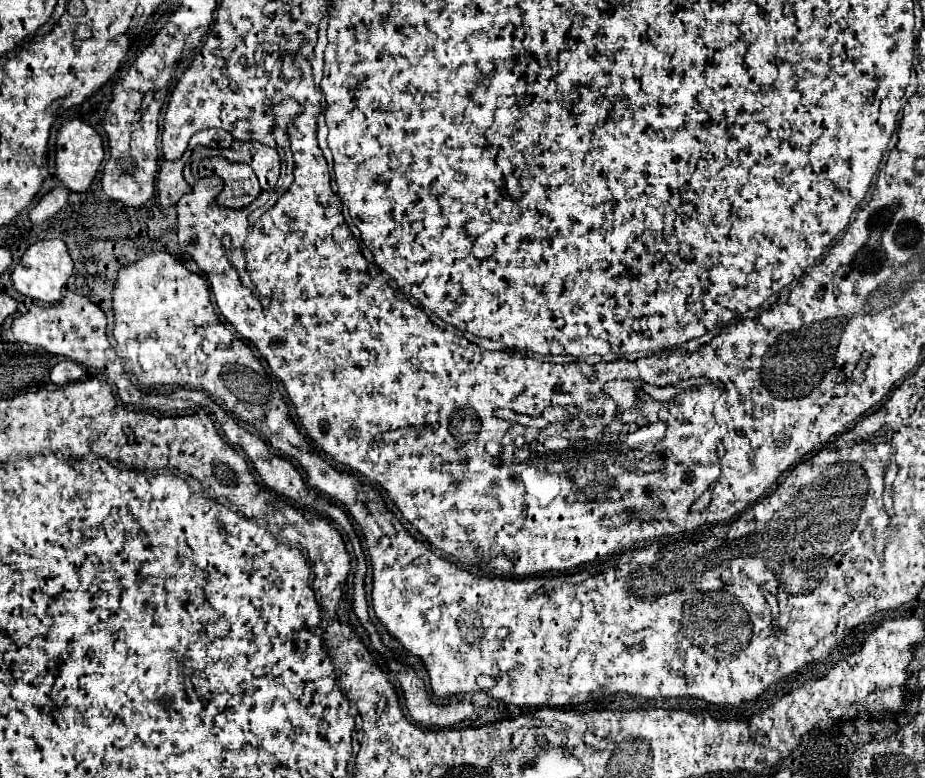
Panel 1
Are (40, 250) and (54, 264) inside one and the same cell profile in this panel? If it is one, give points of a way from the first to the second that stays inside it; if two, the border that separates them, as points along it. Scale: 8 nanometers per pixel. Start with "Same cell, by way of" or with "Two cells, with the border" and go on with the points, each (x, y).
Same cell, by way of (51, 253)

